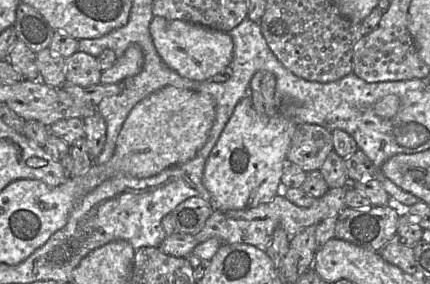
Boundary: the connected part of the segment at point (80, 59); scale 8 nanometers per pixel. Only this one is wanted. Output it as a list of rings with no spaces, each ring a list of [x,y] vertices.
[[[77,51],[66,58],[65,75],[68,83],[82,87],[100,83],[101,67],[96,57]]]

